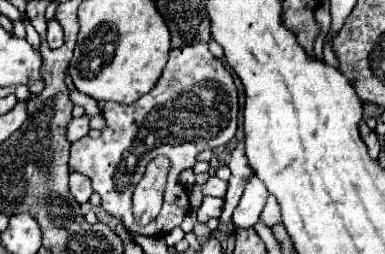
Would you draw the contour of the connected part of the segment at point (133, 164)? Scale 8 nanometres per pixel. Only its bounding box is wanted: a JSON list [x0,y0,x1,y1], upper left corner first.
[70,44,238,236]

